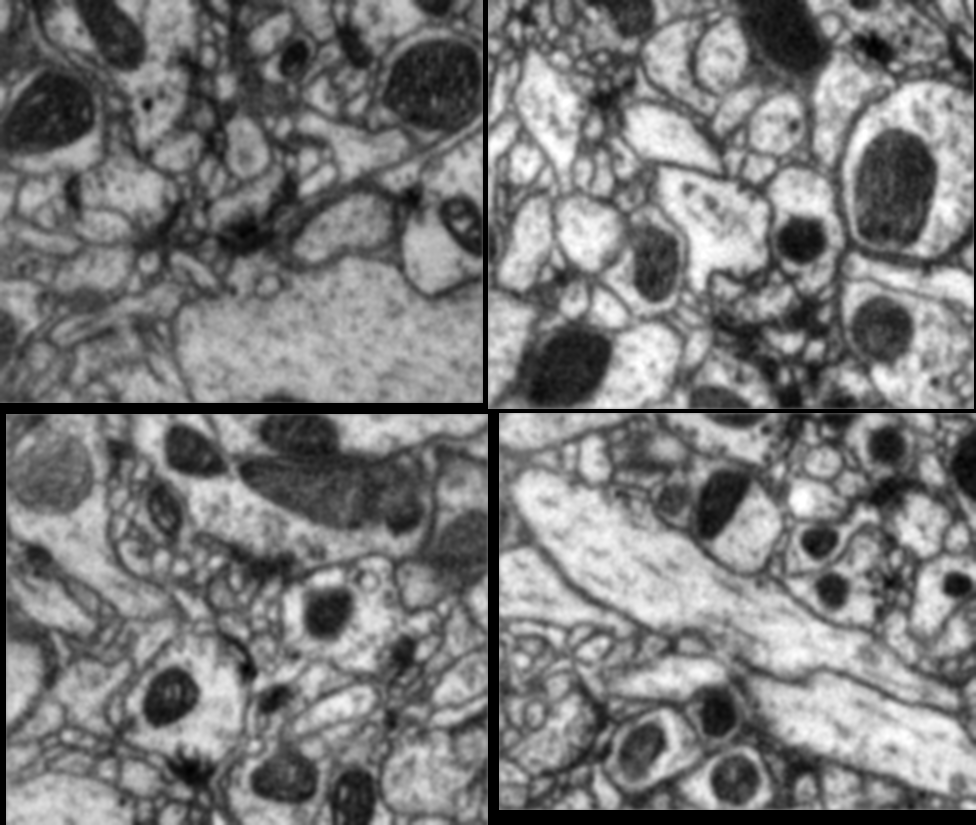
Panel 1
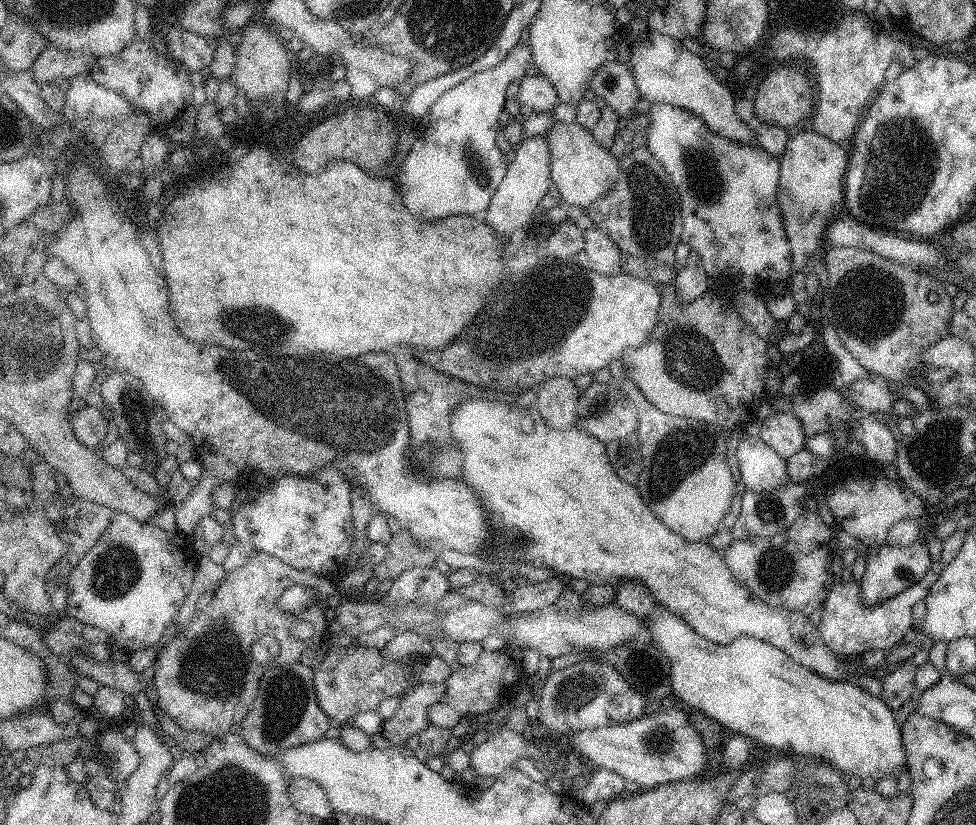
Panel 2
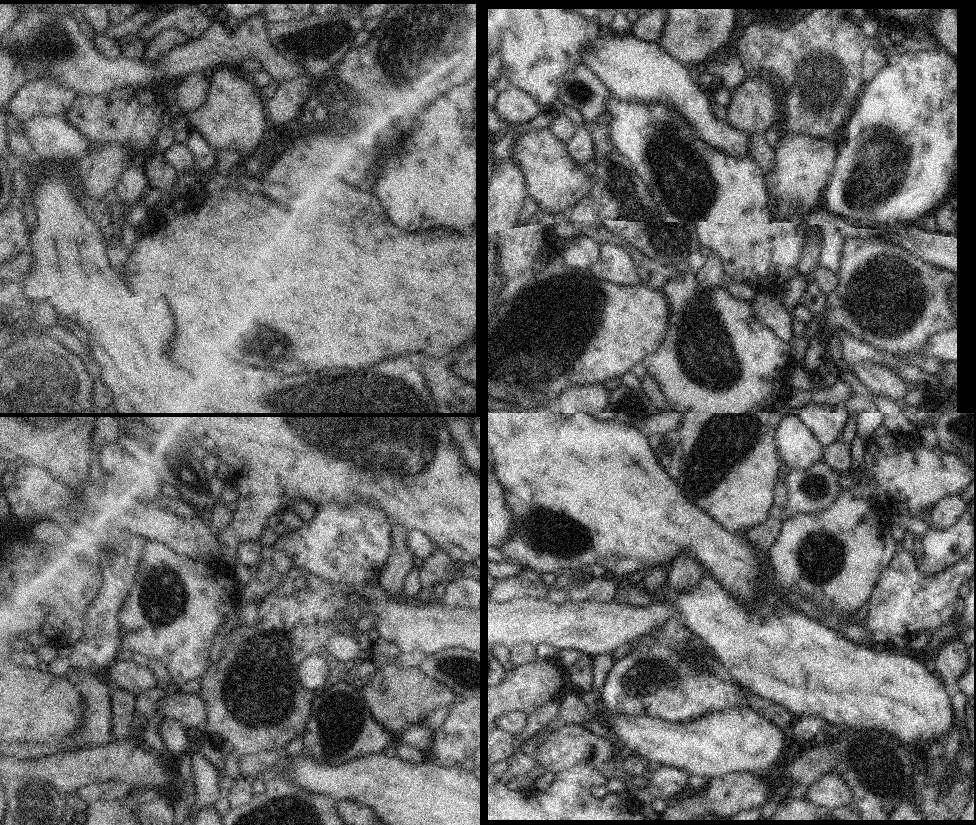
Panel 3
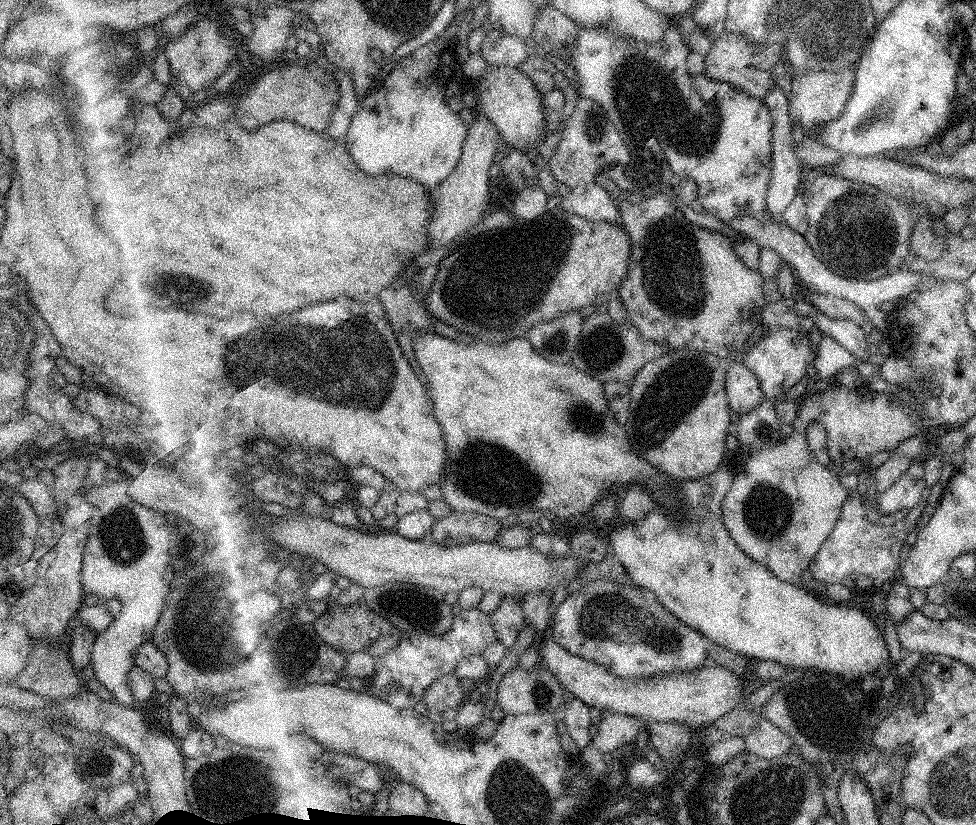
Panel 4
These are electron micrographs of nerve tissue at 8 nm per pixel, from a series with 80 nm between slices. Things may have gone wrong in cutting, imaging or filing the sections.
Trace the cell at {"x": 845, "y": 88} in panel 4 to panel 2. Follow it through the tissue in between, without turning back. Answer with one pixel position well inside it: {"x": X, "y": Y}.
{"x": 811, "y": 196}

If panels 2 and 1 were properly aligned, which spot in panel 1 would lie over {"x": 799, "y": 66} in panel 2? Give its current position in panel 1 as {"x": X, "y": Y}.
{"x": 782, "y": 102}

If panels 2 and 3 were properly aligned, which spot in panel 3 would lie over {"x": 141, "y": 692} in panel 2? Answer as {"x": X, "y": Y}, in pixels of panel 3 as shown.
{"x": 195, "y": 720}

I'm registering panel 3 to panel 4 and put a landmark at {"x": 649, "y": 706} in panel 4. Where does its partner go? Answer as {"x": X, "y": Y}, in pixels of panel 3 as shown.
{"x": 701, "y": 758}

